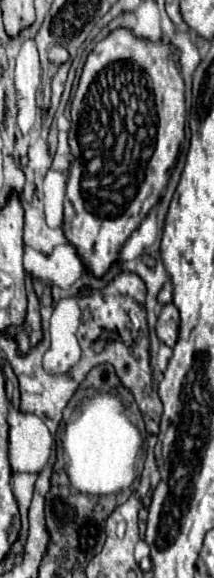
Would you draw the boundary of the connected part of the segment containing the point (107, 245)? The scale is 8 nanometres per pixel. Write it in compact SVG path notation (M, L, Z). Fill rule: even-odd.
M115 29L111 31L103 41L99 41L93 49L93 53L89 53L81 79L79 79L79 87L75 91L73 97L73 105L71 105L71 129L69 129L69 149L71 149L71 171L69 171L69 179L67 179L67 215L65 215L65 223L63 223L63 233L67 237L67 241L77 249L77 253L81 255L85 267L89 273L93 273L95 277L103 277L109 267L113 265L113 261L119 261L121 257L121 249L127 243L127 239L131 237L131 233L141 225L141 221L151 213L151 209L155 207L155 203L161 199L167 181L169 181L169 171L173 169L177 155L179 155L179 147L181 141L185 139L185 85L183 85L183 77L179 73L179 67L173 59L175 49L171 45L165 43L149 43L143 39L137 39L131 31L127 29Z

